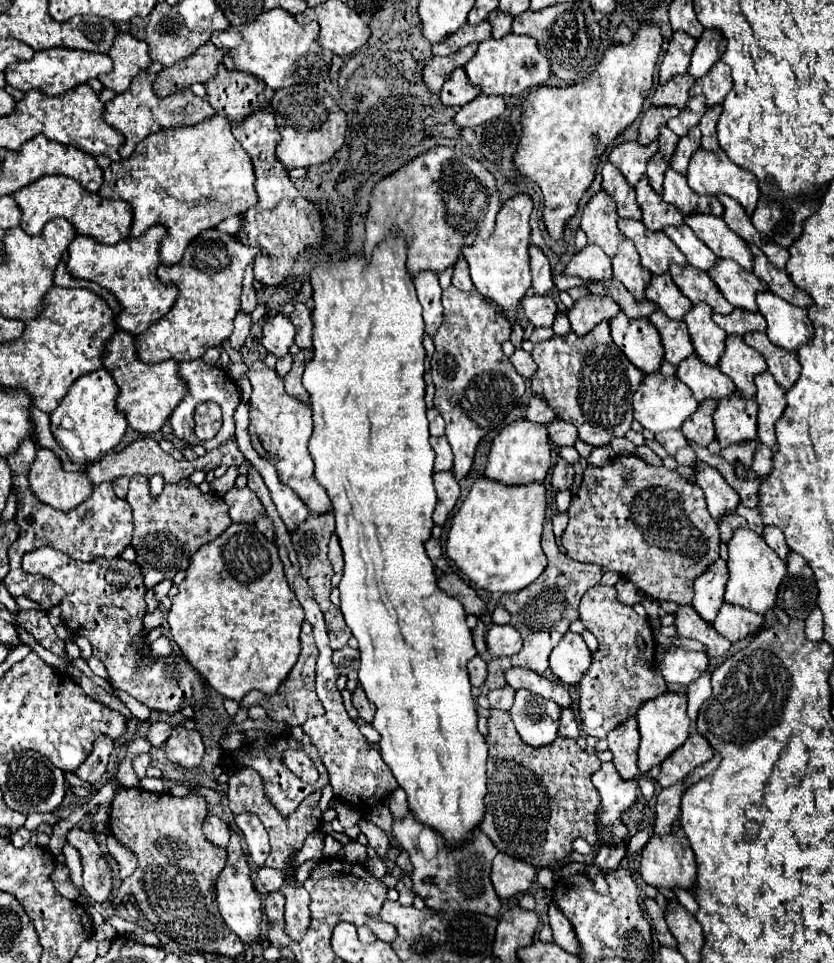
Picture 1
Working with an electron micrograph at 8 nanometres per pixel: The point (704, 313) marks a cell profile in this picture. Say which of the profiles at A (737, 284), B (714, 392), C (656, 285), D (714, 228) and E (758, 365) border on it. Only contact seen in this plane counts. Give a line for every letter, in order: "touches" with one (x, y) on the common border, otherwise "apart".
A: apart
B: touches (703, 362)
C: touches (688, 311)
D: apart
E: touches (723, 351)

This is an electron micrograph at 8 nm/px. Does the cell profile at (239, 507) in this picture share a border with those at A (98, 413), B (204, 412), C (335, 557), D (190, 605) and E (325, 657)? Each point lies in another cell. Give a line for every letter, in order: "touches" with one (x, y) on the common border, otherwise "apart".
A: apart
B: apart
C: apart
D: touches (243, 522)
E: touches (258, 497)

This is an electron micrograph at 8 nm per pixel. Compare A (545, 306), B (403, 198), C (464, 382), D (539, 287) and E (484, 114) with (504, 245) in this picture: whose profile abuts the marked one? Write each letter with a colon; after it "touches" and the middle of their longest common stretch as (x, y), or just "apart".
A: touches (523, 298)
B: touches (482, 238)
C: touches (480, 295)
D: touches (529, 268)
E: apart

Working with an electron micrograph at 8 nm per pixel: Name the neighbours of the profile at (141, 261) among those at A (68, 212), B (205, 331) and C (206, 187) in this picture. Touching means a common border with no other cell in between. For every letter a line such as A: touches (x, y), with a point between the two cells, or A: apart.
A: touches (101, 241)
B: touches (170, 308)
C: touches (161, 239)

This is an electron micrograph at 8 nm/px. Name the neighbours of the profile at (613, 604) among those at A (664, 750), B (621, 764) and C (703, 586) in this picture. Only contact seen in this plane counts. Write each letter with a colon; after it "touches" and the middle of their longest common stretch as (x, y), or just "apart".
A: touches (649, 700)
B: touches (619, 724)
C: apart

